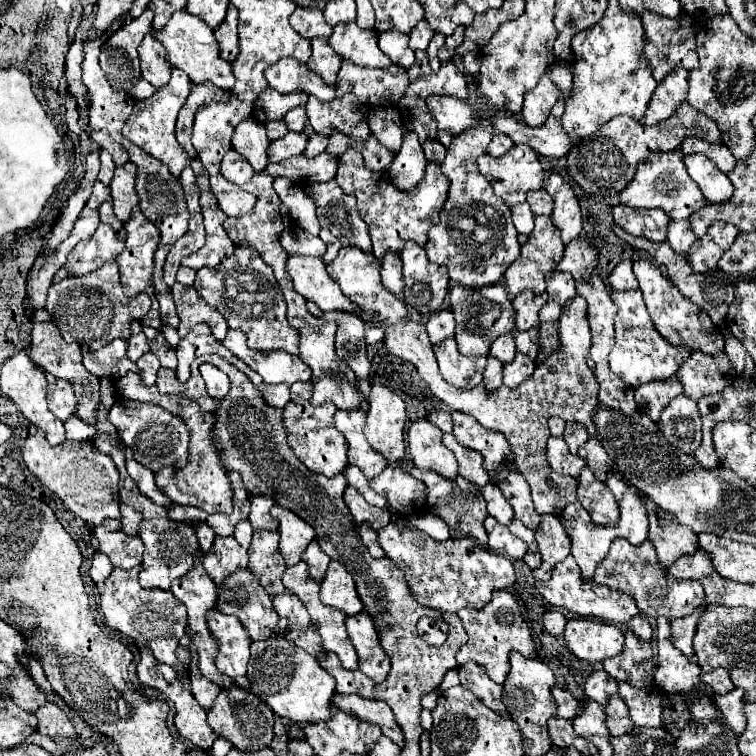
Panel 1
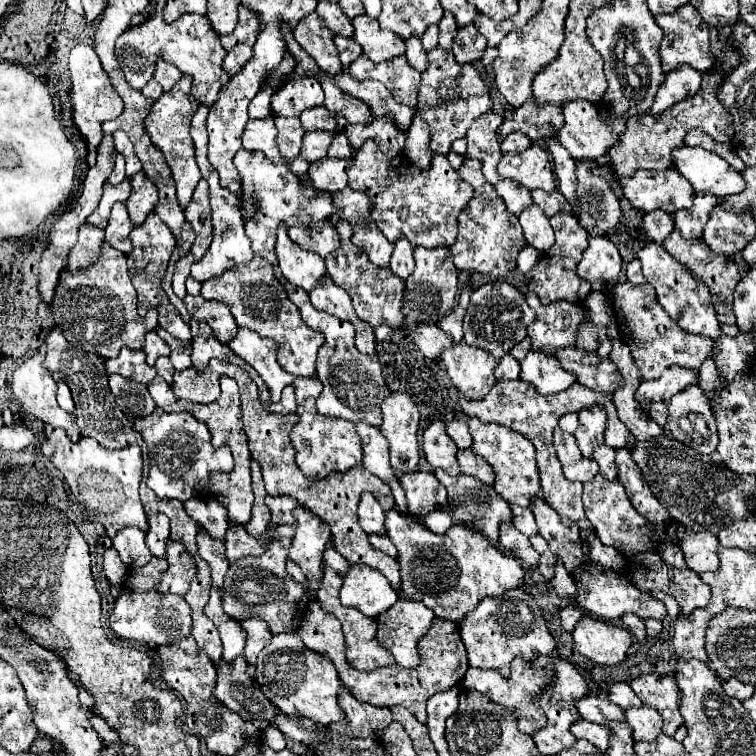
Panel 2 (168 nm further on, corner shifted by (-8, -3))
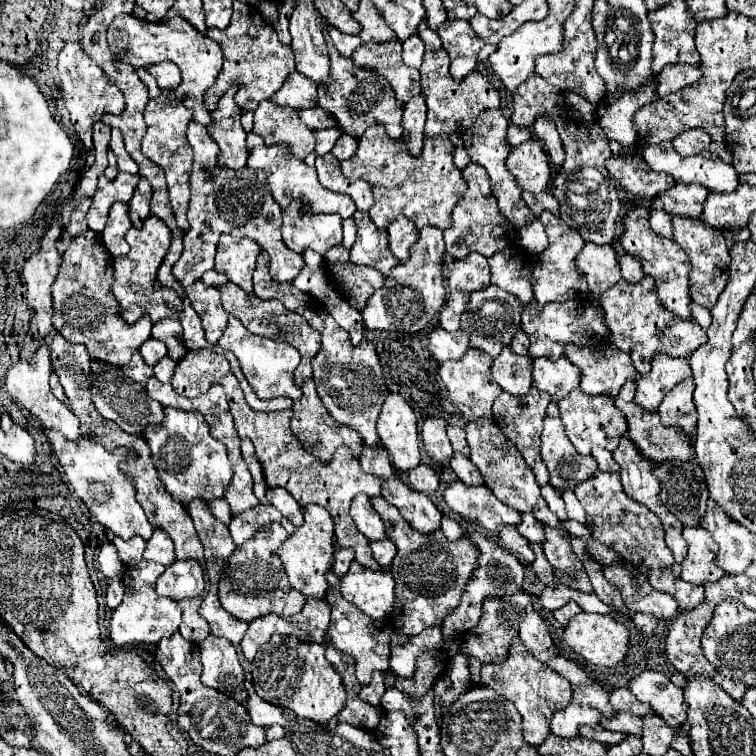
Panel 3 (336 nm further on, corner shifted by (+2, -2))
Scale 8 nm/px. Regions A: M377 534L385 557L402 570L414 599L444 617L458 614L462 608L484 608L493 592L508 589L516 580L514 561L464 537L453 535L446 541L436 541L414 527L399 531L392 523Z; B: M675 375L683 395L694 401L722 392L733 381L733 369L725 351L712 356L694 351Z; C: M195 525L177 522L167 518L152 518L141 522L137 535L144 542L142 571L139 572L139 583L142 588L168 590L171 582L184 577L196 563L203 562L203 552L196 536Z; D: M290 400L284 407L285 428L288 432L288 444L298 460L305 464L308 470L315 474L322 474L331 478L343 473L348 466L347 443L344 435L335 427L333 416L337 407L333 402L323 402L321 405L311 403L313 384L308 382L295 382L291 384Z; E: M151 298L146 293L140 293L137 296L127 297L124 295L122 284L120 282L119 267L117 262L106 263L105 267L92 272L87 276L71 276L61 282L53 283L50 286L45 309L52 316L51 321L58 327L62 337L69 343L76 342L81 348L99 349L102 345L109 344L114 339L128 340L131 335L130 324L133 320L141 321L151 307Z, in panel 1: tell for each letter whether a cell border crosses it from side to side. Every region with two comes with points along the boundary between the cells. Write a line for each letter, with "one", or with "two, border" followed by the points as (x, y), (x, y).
A: one
B: one
C: one
D: one
E: one

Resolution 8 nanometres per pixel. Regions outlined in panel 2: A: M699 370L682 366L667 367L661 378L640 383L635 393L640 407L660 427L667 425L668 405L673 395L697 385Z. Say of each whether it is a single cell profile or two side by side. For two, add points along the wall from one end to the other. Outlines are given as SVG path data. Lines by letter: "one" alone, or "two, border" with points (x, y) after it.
A: one

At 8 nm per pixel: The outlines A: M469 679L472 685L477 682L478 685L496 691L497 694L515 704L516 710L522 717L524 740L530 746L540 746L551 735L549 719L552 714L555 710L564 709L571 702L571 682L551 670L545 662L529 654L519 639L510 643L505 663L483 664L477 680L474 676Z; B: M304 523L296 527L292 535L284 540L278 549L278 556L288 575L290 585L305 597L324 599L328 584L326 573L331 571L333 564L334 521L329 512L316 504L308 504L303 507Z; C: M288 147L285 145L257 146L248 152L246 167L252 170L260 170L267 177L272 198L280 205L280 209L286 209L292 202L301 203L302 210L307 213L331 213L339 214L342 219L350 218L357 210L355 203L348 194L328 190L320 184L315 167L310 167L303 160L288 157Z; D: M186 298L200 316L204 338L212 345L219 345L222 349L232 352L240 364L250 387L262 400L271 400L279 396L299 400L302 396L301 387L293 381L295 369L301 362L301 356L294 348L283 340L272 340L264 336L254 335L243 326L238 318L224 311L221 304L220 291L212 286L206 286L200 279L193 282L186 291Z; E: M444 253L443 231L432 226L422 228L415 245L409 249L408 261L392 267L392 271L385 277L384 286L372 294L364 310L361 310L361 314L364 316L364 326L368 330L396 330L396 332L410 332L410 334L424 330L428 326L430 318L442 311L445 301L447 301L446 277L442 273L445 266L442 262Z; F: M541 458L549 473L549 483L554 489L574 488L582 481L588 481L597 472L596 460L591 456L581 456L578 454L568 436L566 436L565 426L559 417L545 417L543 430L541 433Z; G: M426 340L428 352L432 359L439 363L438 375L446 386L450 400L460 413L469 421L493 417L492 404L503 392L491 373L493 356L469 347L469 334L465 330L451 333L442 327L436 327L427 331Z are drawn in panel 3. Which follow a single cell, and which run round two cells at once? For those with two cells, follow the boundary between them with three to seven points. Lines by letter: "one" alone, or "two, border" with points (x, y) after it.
A: one
B: one
C: one
D: two, border (229, 315), (226, 326), (216, 342), (217, 344)
E: one
F: one
G: two, border (469, 347), (462, 357), (439, 363)

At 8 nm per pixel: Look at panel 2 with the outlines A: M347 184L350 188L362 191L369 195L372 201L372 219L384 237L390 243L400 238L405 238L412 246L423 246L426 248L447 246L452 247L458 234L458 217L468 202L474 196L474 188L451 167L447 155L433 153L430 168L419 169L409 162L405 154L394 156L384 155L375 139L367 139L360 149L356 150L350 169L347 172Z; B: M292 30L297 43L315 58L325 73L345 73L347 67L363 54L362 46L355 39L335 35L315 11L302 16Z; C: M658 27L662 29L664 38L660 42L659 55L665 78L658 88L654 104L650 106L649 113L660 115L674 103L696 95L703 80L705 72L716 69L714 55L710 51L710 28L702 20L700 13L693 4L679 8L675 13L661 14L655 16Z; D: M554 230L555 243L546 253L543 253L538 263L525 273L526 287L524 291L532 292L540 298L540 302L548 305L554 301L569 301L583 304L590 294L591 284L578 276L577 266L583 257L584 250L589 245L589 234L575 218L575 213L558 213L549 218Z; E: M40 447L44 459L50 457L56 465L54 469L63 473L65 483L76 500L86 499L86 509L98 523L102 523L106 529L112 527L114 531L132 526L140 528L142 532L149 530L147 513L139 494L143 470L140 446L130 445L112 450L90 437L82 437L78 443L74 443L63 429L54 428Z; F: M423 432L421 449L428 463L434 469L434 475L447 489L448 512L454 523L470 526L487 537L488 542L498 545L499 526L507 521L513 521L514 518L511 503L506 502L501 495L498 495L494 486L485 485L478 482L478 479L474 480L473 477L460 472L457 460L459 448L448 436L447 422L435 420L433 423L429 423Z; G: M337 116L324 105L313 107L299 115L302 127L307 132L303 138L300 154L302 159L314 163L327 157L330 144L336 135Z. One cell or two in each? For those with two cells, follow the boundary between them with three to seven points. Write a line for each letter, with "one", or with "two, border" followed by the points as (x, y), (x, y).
A: one
B: two, border (335, 35), (334, 44), (339, 61), (345, 70)
C: two, border (665, 74), (682, 64), (689, 64), (702, 74)
D: one
E: one
F: two, border (434, 470), (441, 468), (450, 474), (461, 472)
G: two, border (335, 131), (319, 129), (307, 132)

